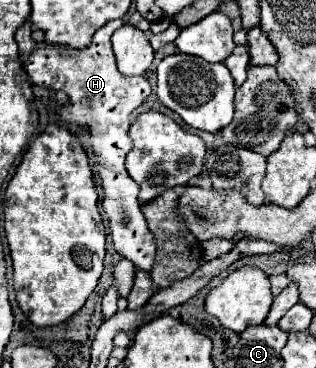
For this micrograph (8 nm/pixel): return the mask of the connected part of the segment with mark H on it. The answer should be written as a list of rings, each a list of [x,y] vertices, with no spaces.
[[[110,20],[110,24],[106,24],[94,34],[90,48],[78,52],[70,48],[50,48],[50,44],[36,46],[30,52],[30,56],[24,56],[22,66],[34,84],[52,90],[62,90],[68,94],[70,102],[62,106],[62,120],[90,128],[94,160],[104,186],[102,208],[110,220],[114,248],[124,258],[134,262],[136,268],[142,268],[150,274],[156,254],[156,242],[140,210],[138,184],[134,184],[134,180],[128,176],[124,158],[132,150],[132,140],[128,136],[130,114],[150,96],[152,88],[146,76],[124,76],[116,68],[110,38],[122,24],[122,20]]]

